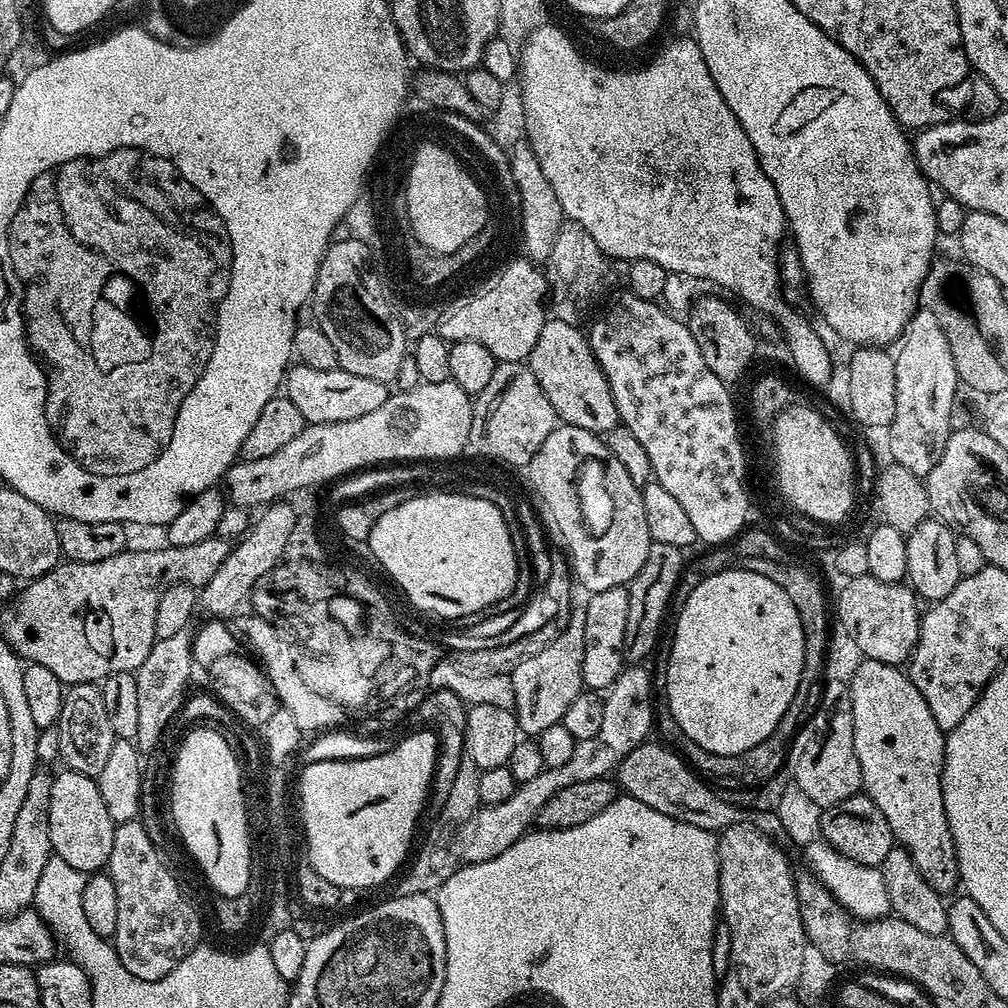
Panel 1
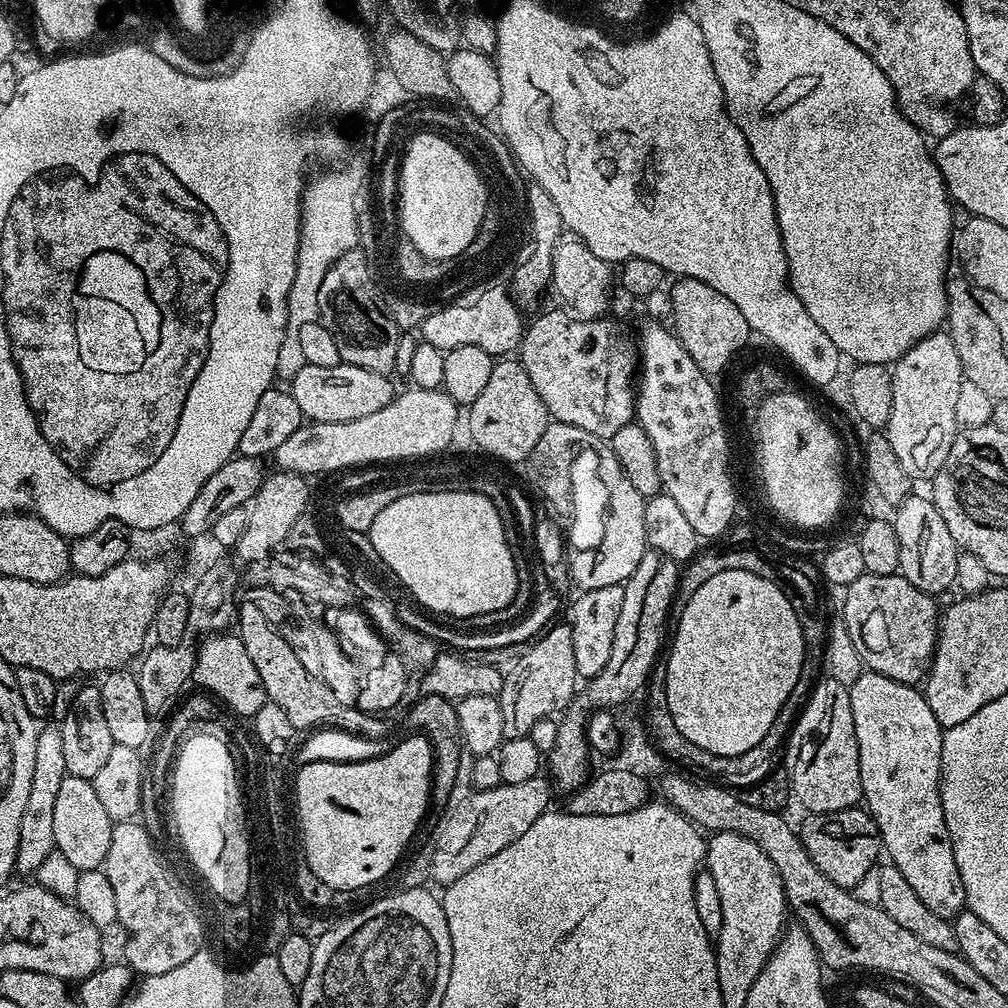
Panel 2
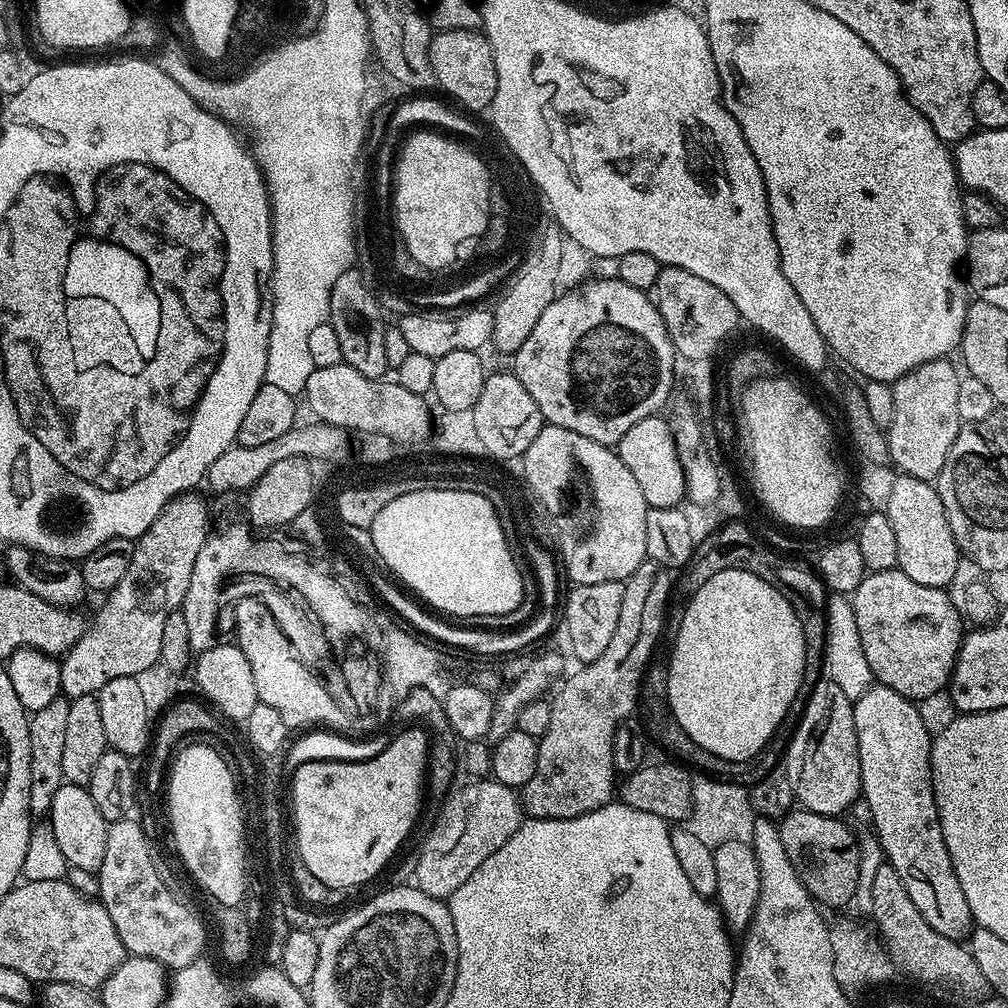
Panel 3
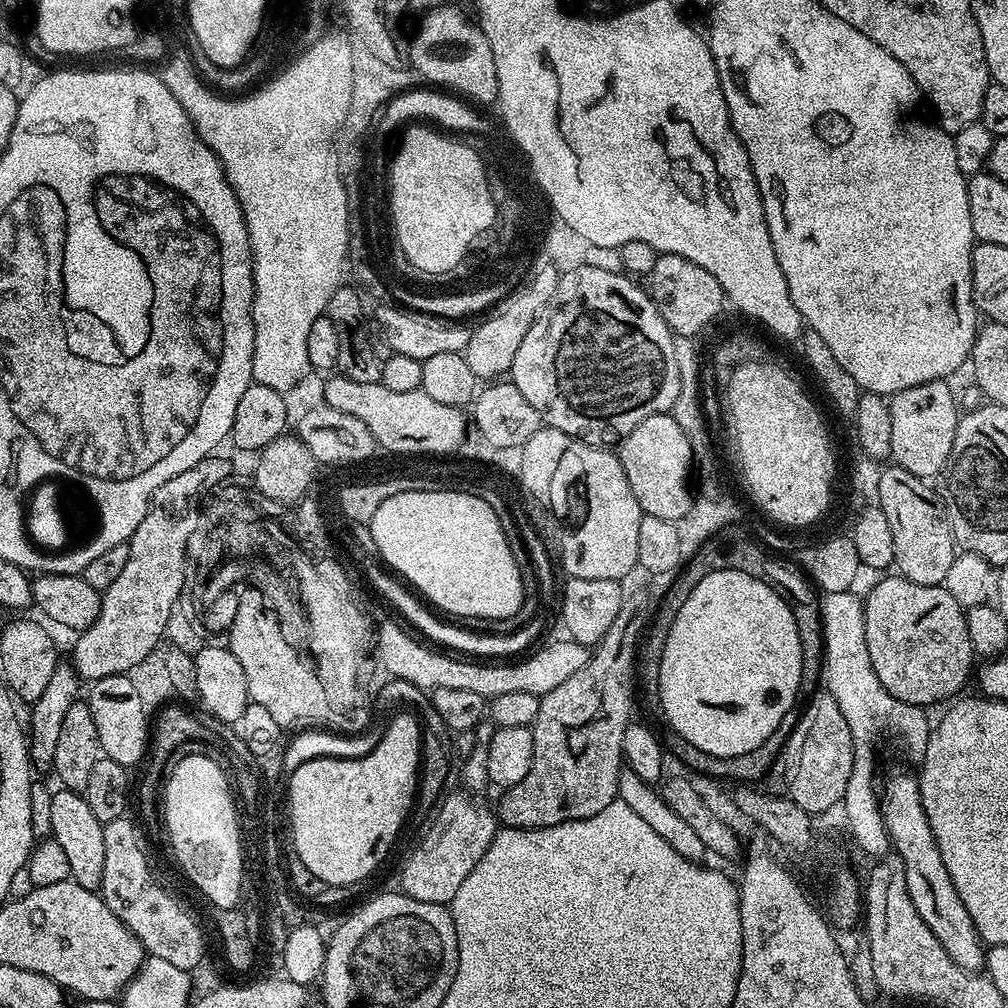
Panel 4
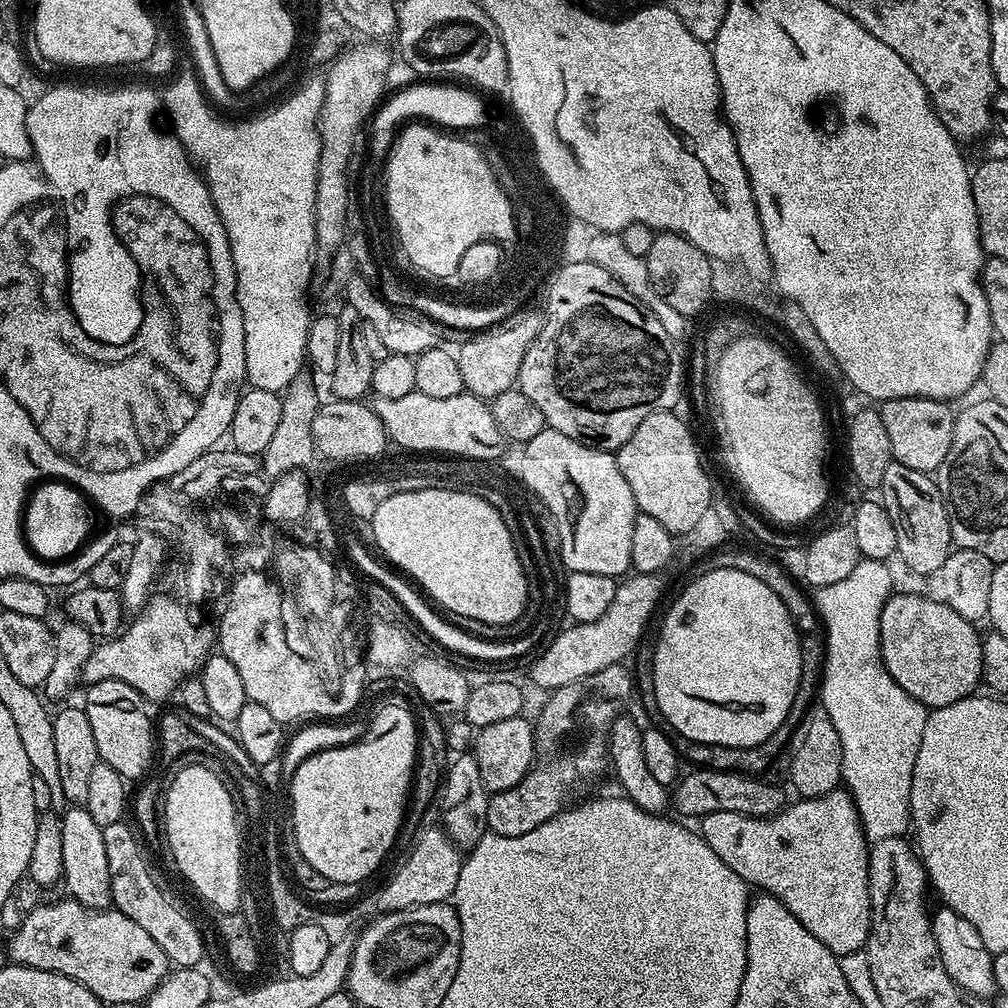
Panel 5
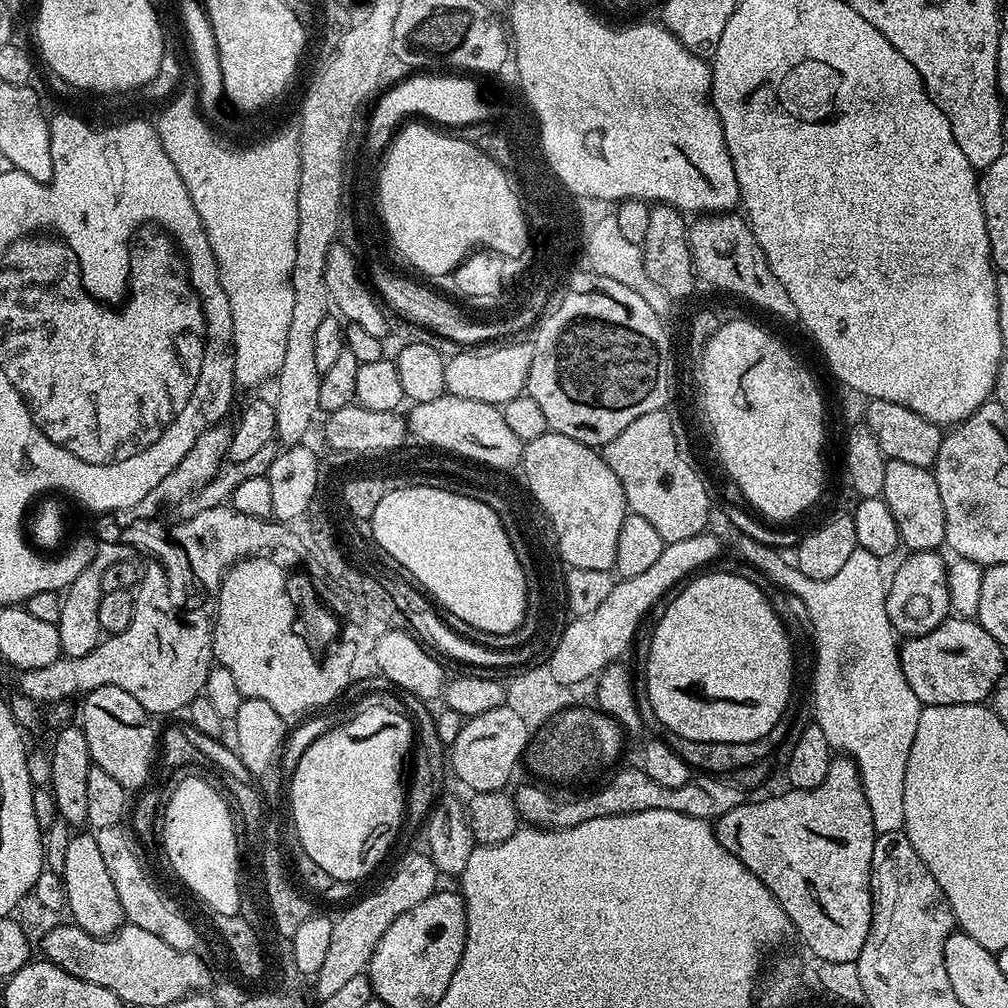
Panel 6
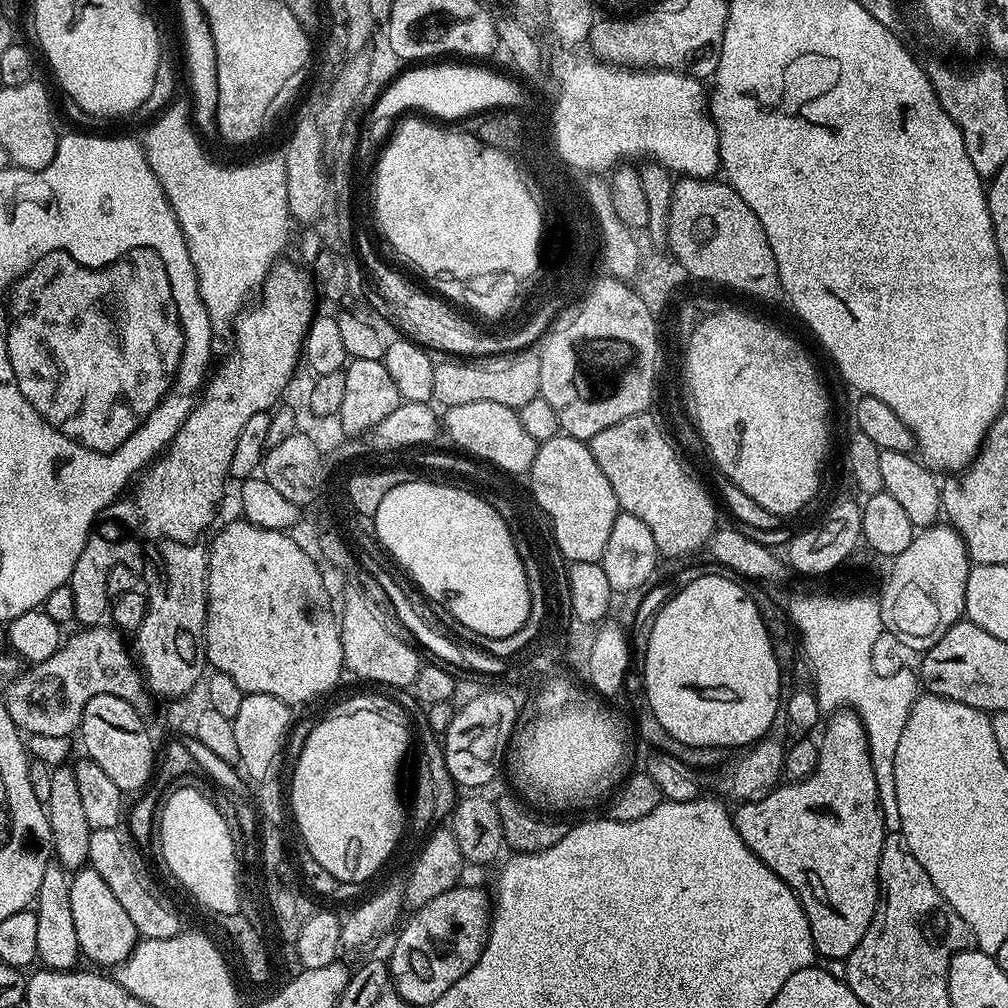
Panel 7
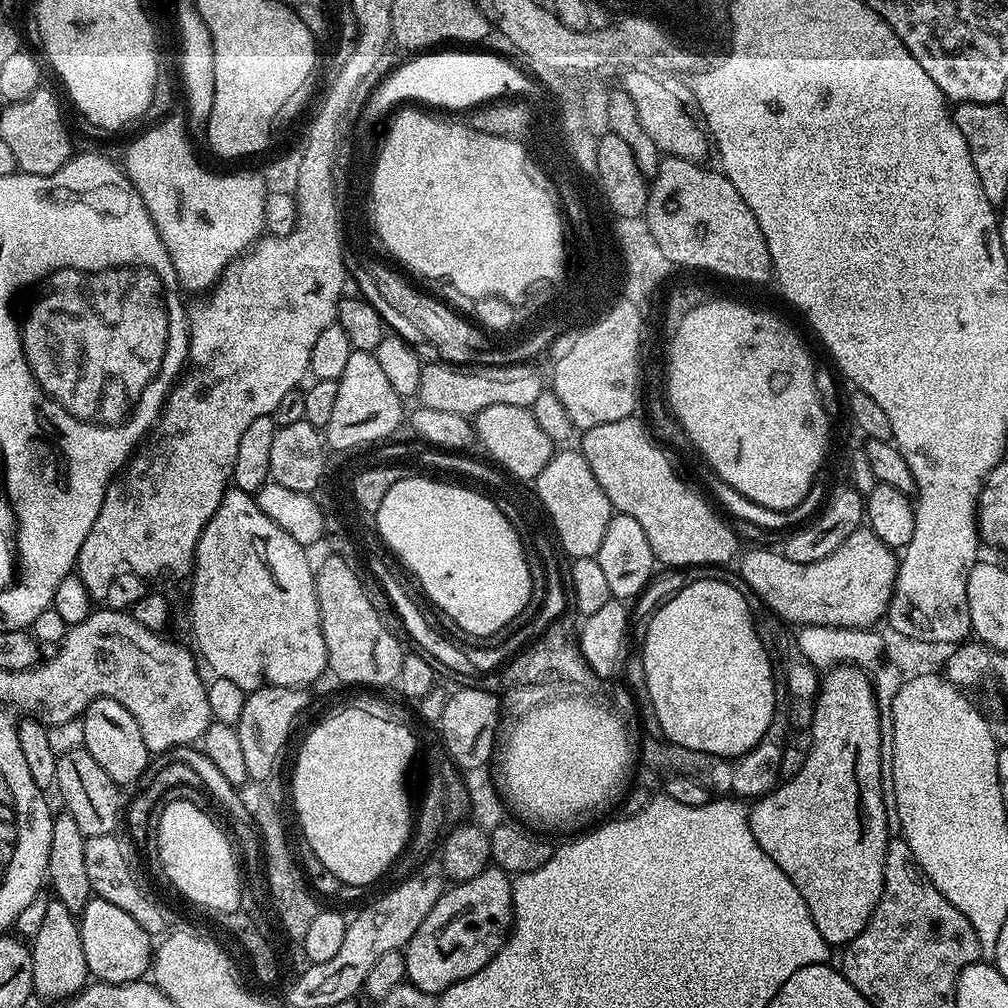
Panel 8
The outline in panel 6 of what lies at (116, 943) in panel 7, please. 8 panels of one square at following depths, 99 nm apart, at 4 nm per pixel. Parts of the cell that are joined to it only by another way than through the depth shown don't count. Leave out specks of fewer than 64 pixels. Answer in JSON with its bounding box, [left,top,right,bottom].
[63,830,124,936]

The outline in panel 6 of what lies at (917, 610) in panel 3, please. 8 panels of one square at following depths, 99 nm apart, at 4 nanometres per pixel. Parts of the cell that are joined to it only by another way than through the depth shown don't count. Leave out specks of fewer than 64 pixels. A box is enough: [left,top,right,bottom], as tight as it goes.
[898,618,1005,705]

